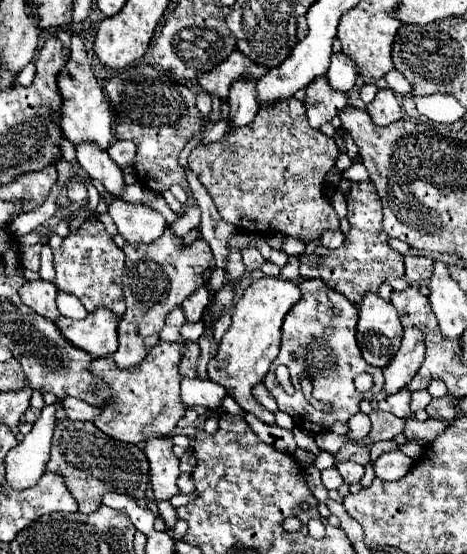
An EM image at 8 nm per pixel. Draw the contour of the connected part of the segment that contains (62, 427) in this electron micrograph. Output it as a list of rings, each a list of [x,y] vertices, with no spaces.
[[[64,419],[56,423],[52,437],[52,455],[46,471],[58,473],[68,491],[78,501],[80,513],[92,513],[100,507],[100,499],[108,491],[124,493],[130,497],[144,497],[148,487],[148,459],[136,445],[114,441],[96,429],[94,423]]]

